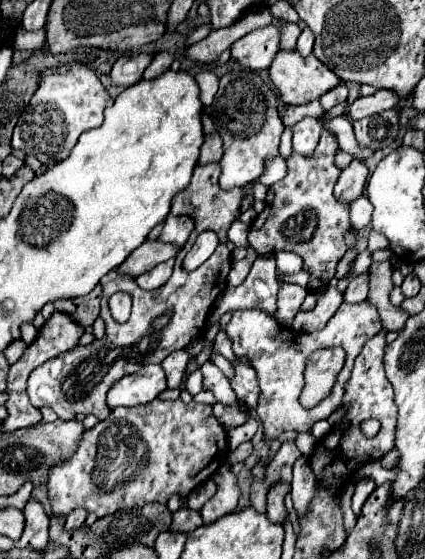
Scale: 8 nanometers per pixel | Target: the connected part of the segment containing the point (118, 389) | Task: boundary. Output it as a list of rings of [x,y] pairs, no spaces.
[[[143,365],[137,373],[117,379],[107,391],[107,407],[135,407],[153,401],[165,389],[165,371],[161,365]]]

